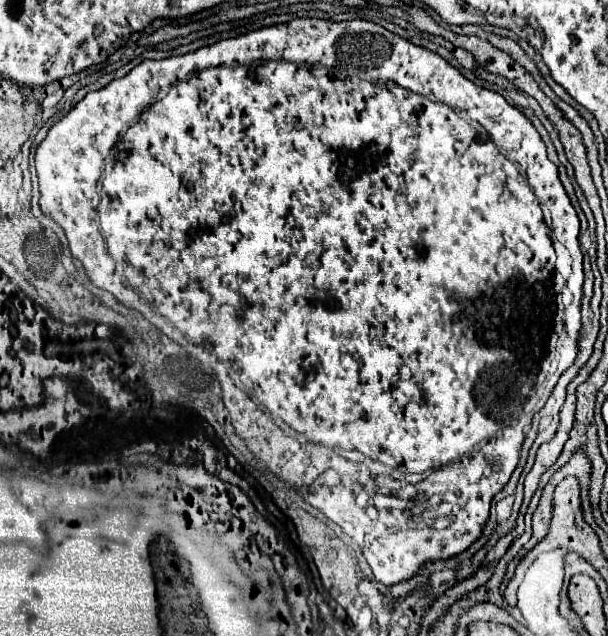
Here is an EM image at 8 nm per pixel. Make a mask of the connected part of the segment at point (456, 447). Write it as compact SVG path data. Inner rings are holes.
M295 18L295 20L291 20L291 22L285 22L285 24L275 24L275 26L267 26L267 28L259 28L259 30L253 30L253 32L247 32L247 34L241 34L241 36L235 36L235 38L227 38L227 40L221 40L221 42L217 42L217 44L213 44L213 46L203 46L203 48L199 48L199 50L195 50L195 52L189 52L189 54L183 54L183 56L171 56L171 58L163 58L163 60L143 60L143 62L141 62L141 64L139 64L139 66L135 66L135 68L133 68L133 70L131 70L131 72L129 72L129 74L127 74L127 76L125 76L125 78L117 78L117 80L113 80L113 82L109 82L109 84L107 84L107 86L105 86L105 88L101 88L101 90L97 90L97 92L89 92L89 94L87 94L87 96L85 96L85 98L83 98L83 100L81 100L81 102L77 102L77 104L75 104L75 108L73 108L73 110L71 110L71 112L69 112L69 114L67 114L67 116L65 116L65 118L63 118L63 120L61 120L61 122L57 122L57 124L55 124L55 126L53 126L53 128L51 128L51 130L49 130L49 132L47 132L47 136L45 136L45 140L43 140L43 142L41 142L41 144L39 144L39 146L37 146L37 150L35 150L35 164L37 164L37 176L39 176L39 190L41 190L41 200L39 200L39 202L41 202L41 210L43 210L43 212L45 212L45 214L49 214L49 216L53 216L53 220L55 220L55 222L57 222L57 224L59 224L59 226L63 226L63 230L65 230L65 234L67 234L67 240L69 240L69 248L71 248L71 254L73 254L73 256L75 256L75 258L77 258L77 260L81 260L81 264L83 264L83 268L85 268L85 272L87 272L87 276L89 276L89 278L91 278L91 282L93 282L93 284L95 284L95 286L97 286L97 288L103 288L103 290L107 290L107 292L111 292L111 294L115 294L115 298L117 298L117 300L119 300L119 302L123 302L123 304L125 304L125 306L129 306L129 308L133 308L133 310L137 310L137 312L141 312L141 314L143 314L143 316L145 316L145 318L147 318L147 320L149 320L149 322L153 322L153 324L155 324L155 326L157 326L157 328L159 328L159 330L163 330L163 332L165 332L165 334L167 334L167 336L169 336L169 338L171 338L171 340L175 340L175 342L177 342L177 344L181 344L181 346L182 346L182 347L183 347L183 348L184 348L184 349L186 349L186 350L189 350L189 352L191 352L191 356L193 356L193 357L195 357L195 358L197 358L197 359L198 359L198 360L199 360L199 361L200 361L200 362L202 362L202 363L204 363L204 364L207 364L207 365L208 365L208 364L209 364L209 366L210 366L210 367L211 367L211 368L212 368L212 369L213 369L213 371L214 371L214 373L215 373L215 374L216 374L216 376L217 376L217 378L218 378L218 380L221 380L221 386L223 386L223 402L225 402L225 406L227 406L227 410L229 410L229 416L231 416L231 424L233 424L233 426L235 426L235 432L237 432L237 434L239 434L239 436L241 436L241 438L243 438L243 440L245 440L245 444L247 444L247 448L249 448L249 450L251 450L251 452L253 452L253 454L255 454L255 456L257 456L257 458L259 458L259 460L261 460L261 462L263 462L263 464L265 464L265 466L267 466L267 468L269 468L269 470L271 470L271 472L273 472L273 474L277 474L277 476L279 476L279 478L281 478L281 480L285 480L285 482L287 482L287 484L293 484L293 488L295 488L295 490L297 490L297 492L299 492L299 494L301 494L301 496L303 496L303 500L305 500L305 502L309 502L309 504L311 504L311 506L315 506L315 508L317 508L317 510L321 510L321 512L323 512L323 514L325 514L325 516L327 516L327 518L329 518L329 520L333 520L333 522L335 522L335 524L339 524L339 526L341 526L341 528L343 528L343 532L345 532L345 534L349 534L349 536L351 536L351 538L353 538L353 540L355 540L355 542L357 542L357 544L359 544L359 546L361 546L361 550L363 550L363 554L365 554L365 558L367 558L367 562L369 562L369 566L371 566L371 570L373 570L373 576L375 576L375 580L377 580L377 582L381 582L381 584L385 584L385 586L395 586L395 584L399 584L399 582L405 582L405 580L409 580L409 578L413 578L413 576L417 576L417 574L419 574L419 570L421 570L421 568L423 568L423 566L425 566L425 564L427 564L427 562L437 562L437 560L447 560L447 558L451 558L451 556L457 556L457 554L461 554L461 552L465 552L465 550L467 550L467 548L469 548L469 546L471 546L471 544L473 544L473 542L475 542L475 540L477 540L477 538L479 538L479 536L481 536L481 530L483 530L483 526L485 526L485 522L487 522L487 518L489 518L489 516L483 516L483 514L489 514L489 506L491 506L491 500L493 500L493 496L495 496L495 494L497 494L497 492L501 492L501 490L503 490L503 486L505 486L505 484L507 484L507 482L509 482L509 478L511 478L511 474L513 474L513 470L515 470L515 468L517 468L517 462L519 462L519 452L521 452L521 447L522 447L522 444L523 444L523 441L524 441L524 430L525 430L525 426L527 426L527 427L528 427L528 426L529 426L529 425L530 425L530 424L531 424L531 422L532 422L532 419L533 419L533 417L534 417L534 415L535 415L535 414L536 414L536 413L537 413L537 412L539 412L539 411L540 411L540 410L541 410L541 409L542 409L542 408L543 408L543 404L545 404L545 403L546 403L546 401L547 401L547 400L548 400L548 398L549 398L549 396L550 396L550 394L551 394L551 392L552 392L552 390L553 390L553 386L555 386L555 384L557 384L557 380L559 380L559 376L561 376L561 374L563 374L563 372L565 372L565 370L567 370L567 368L569 368L569 366L571 366L571 362L573 362L573 360L575 360L575 356L577 356L577 336L579 336L579 330L580 330L580 328L577 328L577 330L571 330L571 328L567 328L567 326L565 326L565 322L567 322L567 308L569 308L569 306L571 306L571 302L573 302L573 292L571 292L571 290L569 290L569 288L567 288L567 278L569 278L569 276L575 276L575 278L577 278L577 286L579 286L579 284L583 284L583 266L581 266L581 262L583 262L583 254L581 254L581 250L579 250L579 242L577 242L577 236L579 236L579 218L577 218L577 214L575 214L575 210L573 210L573 206L571 206L571 202L569 202L569 198L567 198L567 194L565 194L565 188L563 188L563 186L561 186L561 180L559 180L559 174L557 174L557 166L555 166L555 164L553 164L553 162L551 162L551 160L549 160L549 158L547 158L547 151L546 151L546 146L545 146L545 144L543 144L543 142L541 142L541 136L539 136L539 132L537 132L537 130L535 130L535 128L533 128L533 124L531 124L531 122L529 122L529 120L527 120L527 116L525 116L525 114L523 114L523 112L519 112L519 110L517 110L517 108L515 108L515 106L511 106L511 104L507 104L507 100L505 100L505 98L503 98L503 96L501 96L501 94L495 94L495 92L491 92L491 90L485 90L485 88L479 88L479 86L475 86L475 84L473 84L473 82L471 82L471 80L467 80L467 78L465 78L465 76L463 76L463 74L461 74L461 72L459 72L459 70L457 70L457 68L453 68L453 66L451 66L451 64L449 64L449 62L447 62L447 60L443 60L443 58L441 58L441 56L439 56L439 54L435 54L435 52L431 52L431 50L427 50L427 48L421 48L421 46L415 46L415 44L411 44L411 42L409 42L409 40L405 40L405 38L401 38L401 36L395 36L395 34L393 34L393 32L389 32L389 30L385 30L385 28L381 28L381 26L379 26L379 24L375 24L375 22L367 22L367 20L349 20L349 22L331 22L331 20L319 20L319 18ZM511 166L515 166L515 168L517 168L517 170L519 170L519 174L521 174L521 176L523 176L523 182L529 182L529 184L527 184L527 190L531 190L531 198L501 198L501 174L503 174L503 170L507 170L507 174L511 174ZM143 298L145 298L145 300L147 300L147 302L149 302L149 304L151 304L151 306L153 306L153 308L155 308L155 310L157 310L157 312L159 312L159 314L163 314L163 316L165 316L165 318L167 318L167 320L169 320L169 322L171 322L171 324L173 324L173 326L171 326L171 324L169 324L169 322L167 322L167 320L165 320L165 318L159 318L159 314L155 314L155 310L151 310L151 306L147 306L147 302L143 302ZM383 464L387 464L387 466L391 466L391 468L403 468L403 470L401 470L401 472L427 472L427 476L425 476L425 478L423 478L423 480L419 480L419 482L417 482L417 484L413 484L413 494L411 494L411 484L409 484L409 482L407 482L407 480L404 480L404 479L402 479L402 480L395 480L395 478L391 478L391 476L389 476L389 474L388 474L388 473L385 473L385 472L381 472L381 473L379 473L379 472L377 472L377 465L383 465ZM445 508L449 508L449 510L451 510L451 512L455 512L455 518L447 518L447 514L419 514L419 512L439 512L439 510L445 510Z

